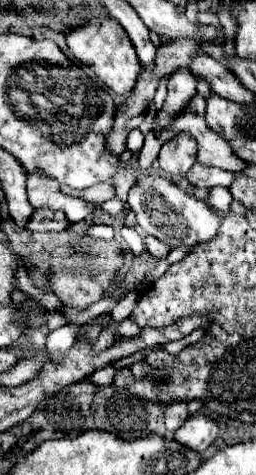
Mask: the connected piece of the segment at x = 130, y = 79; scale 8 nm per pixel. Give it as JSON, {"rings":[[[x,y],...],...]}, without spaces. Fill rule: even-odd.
{"rings":[[[93,17],[85,25],[75,27],[67,33],[67,47],[75,55],[75,59],[89,65],[95,71],[95,75],[117,95],[131,93],[131,89],[135,87],[141,73],[141,63],[137,63],[137,53],[133,51],[129,37],[113,17]]]}

